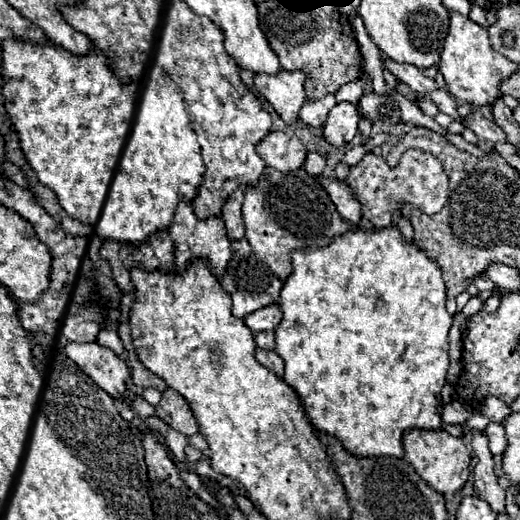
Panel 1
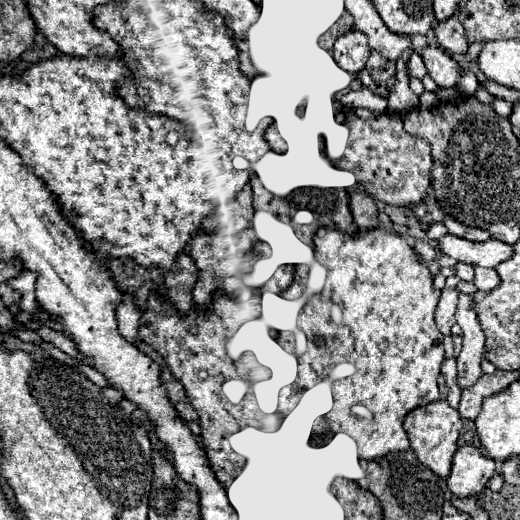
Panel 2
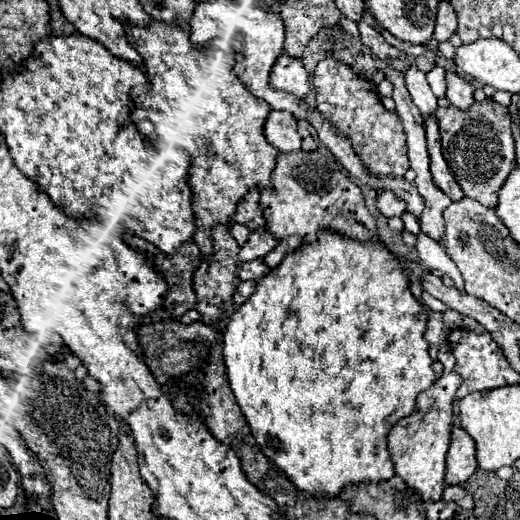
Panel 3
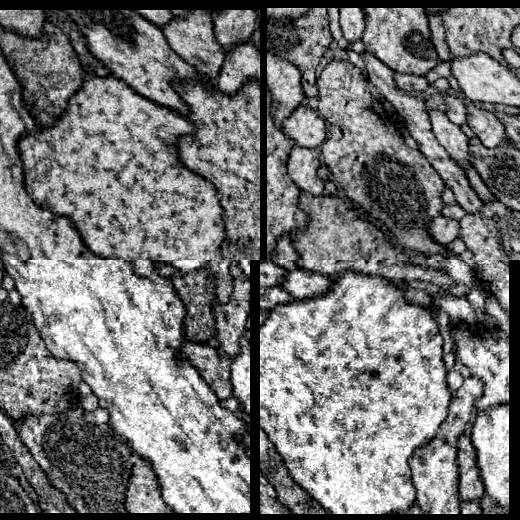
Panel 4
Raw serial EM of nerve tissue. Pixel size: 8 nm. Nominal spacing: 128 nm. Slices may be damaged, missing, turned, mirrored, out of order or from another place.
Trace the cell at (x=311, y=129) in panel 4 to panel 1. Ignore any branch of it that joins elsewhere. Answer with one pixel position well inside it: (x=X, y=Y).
(x=285, y=92)

